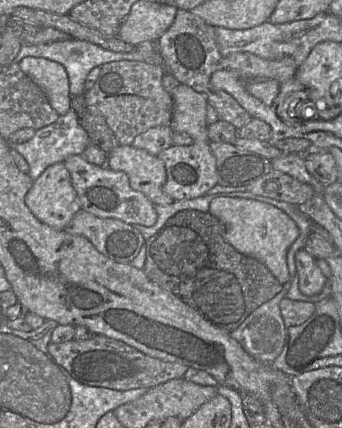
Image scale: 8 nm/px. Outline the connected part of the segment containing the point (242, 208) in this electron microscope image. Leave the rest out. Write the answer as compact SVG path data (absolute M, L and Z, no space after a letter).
M224 196L215 197L208 212L224 224L224 239L236 251L262 262L281 285L289 280L287 252L298 238L299 229L285 212L264 202Z

